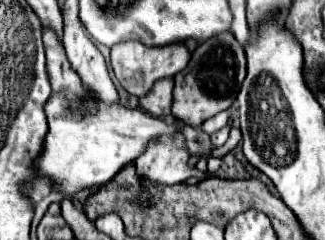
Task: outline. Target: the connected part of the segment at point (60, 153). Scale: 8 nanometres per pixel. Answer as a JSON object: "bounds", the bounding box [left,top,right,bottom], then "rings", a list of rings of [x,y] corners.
{"bounds":[34,88,176,198],"rings":[[[84,88],[86,96],[78,98],[78,100],[70,100],[66,96],[66,92],[54,92],[48,102],[46,102],[46,116],[48,116],[48,134],[44,140],[44,148],[40,152],[40,156],[34,160],[34,172],[42,178],[46,178],[50,182],[50,188],[54,192],[60,192],[64,198],[74,198],[78,192],[92,188],[92,186],[100,186],[110,182],[110,178],[128,162],[136,160],[138,154],[146,148],[146,142],[162,136],[162,134],[170,134],[176,130],[176,124],[170,122],[166,124],[162,118],[154,118],[148,112],[140,110],[140,108],[128,108],[120,102],[112,102],[106,104],[102,100],[98,100],[94,96],[92,90]]]}

